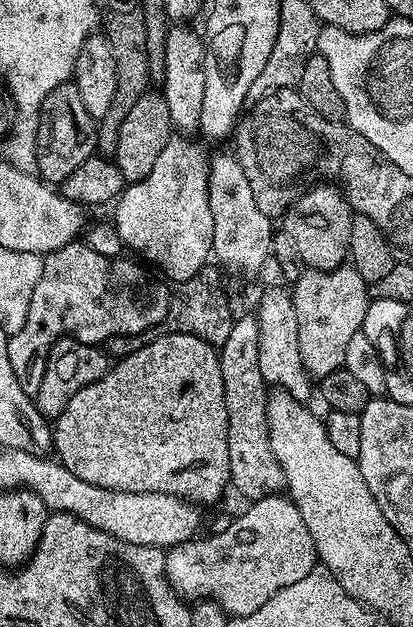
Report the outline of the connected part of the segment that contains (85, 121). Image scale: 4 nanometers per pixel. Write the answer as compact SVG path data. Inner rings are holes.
M70 82L52 88L45 95L45 102L41 106L41 118L37 126L37 170L47 184L61 185L64 180L71 178L71 173L87 158L97 152L97 130L99 124L87 114L83 107L83 98L79 94L76 84Z

